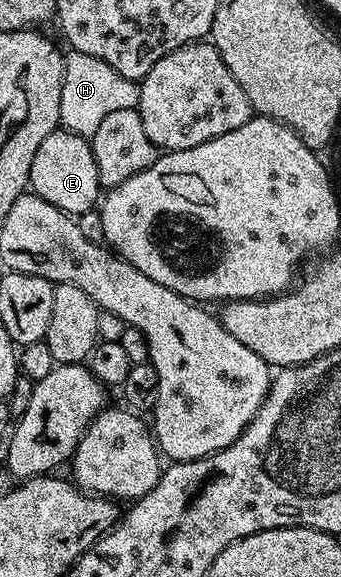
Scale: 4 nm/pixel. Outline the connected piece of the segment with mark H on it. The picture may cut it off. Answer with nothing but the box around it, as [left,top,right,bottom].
[59,50,140,139]

